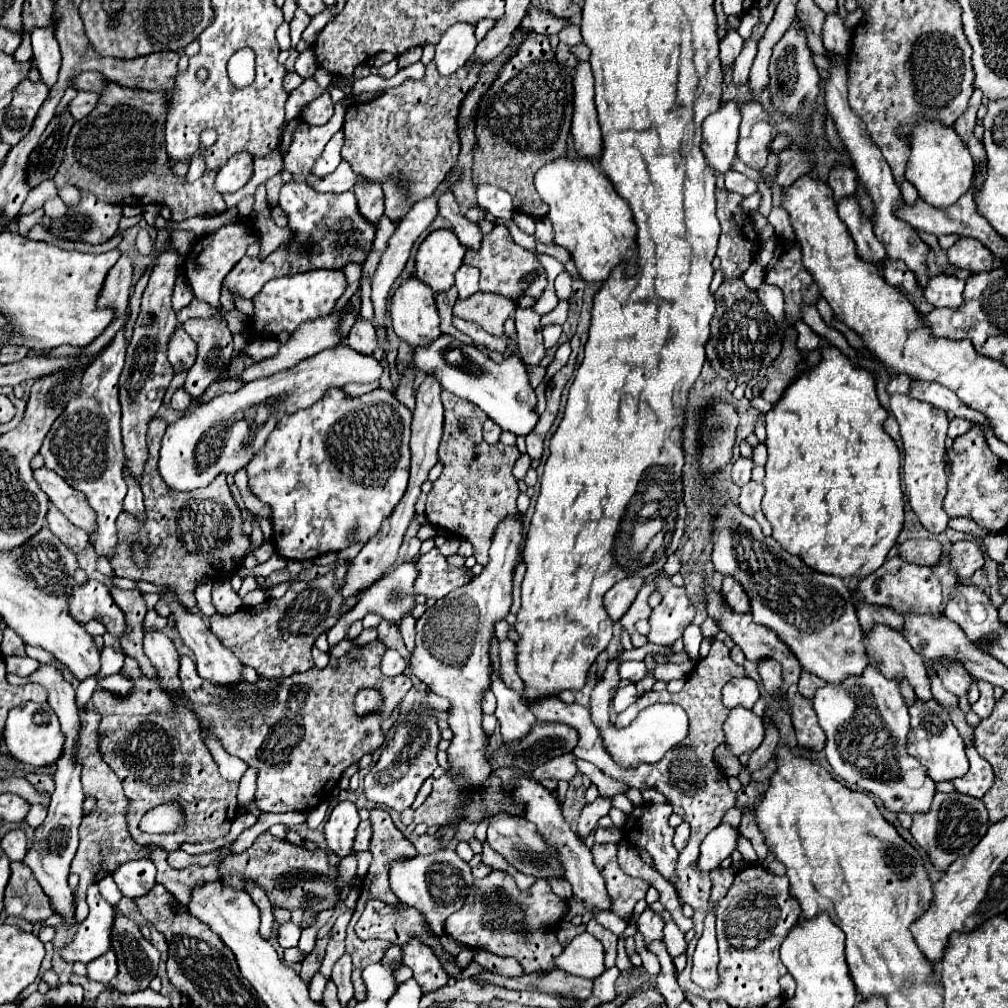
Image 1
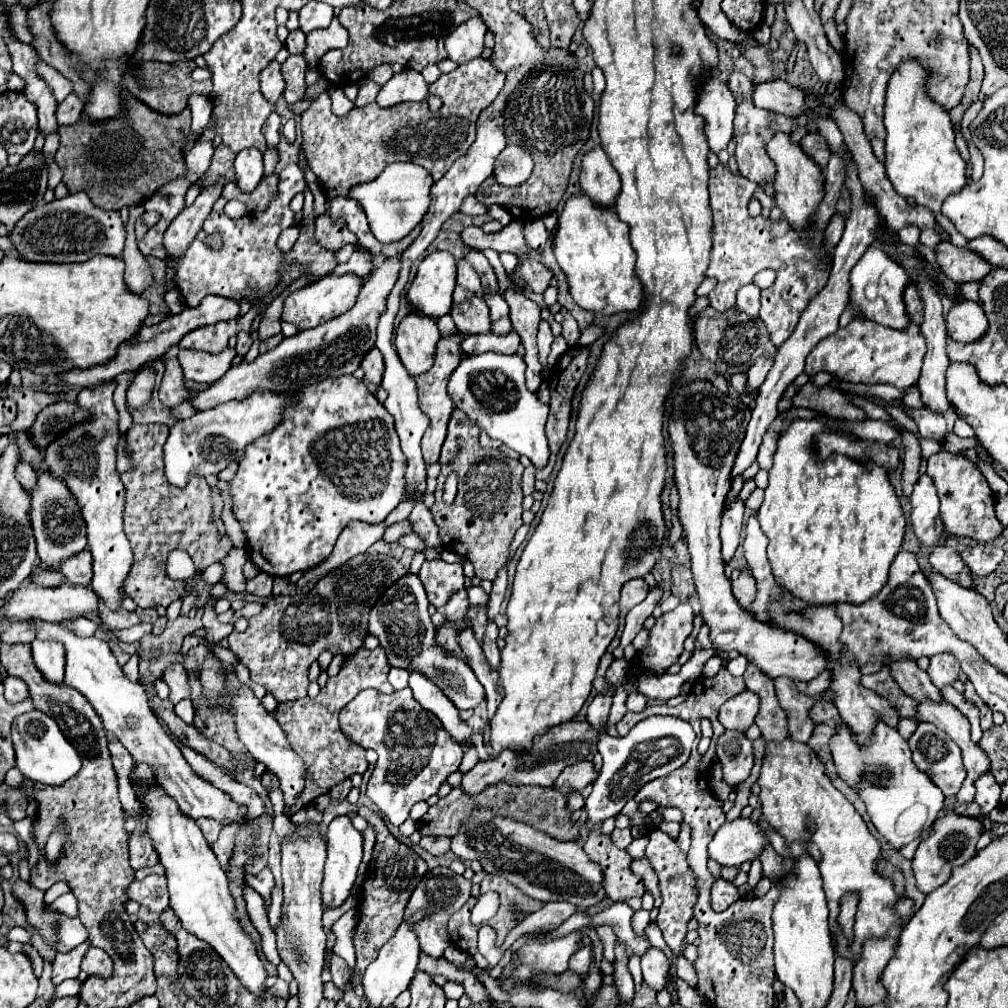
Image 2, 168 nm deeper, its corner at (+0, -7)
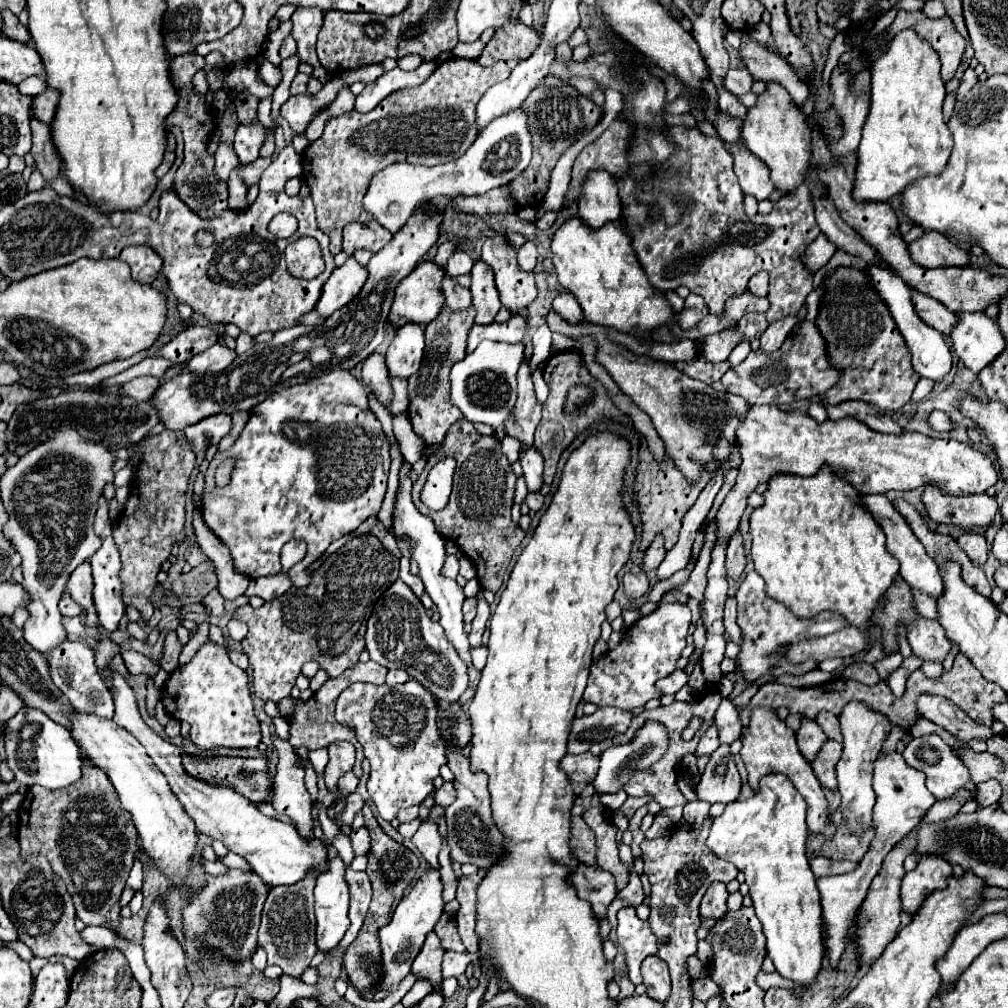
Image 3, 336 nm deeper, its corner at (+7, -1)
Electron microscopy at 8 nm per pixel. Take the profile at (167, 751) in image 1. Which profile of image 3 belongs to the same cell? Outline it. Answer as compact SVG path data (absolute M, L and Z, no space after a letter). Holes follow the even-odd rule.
M136 860L136 864L134 864L132 872L130 872L128 880L126 880L126 886L128 886L128 888L132 888L134 892L138 892L138 890L142 888L142 864L140 864L138 860Z

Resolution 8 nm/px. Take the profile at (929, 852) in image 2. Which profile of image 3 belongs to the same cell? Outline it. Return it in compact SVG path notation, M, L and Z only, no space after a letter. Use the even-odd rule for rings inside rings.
M922 856L918 860L916 870L908 872L902 880L900 888L900 900L902 900L902 910L908 916L914 916L924 898L930 896L936 890L944 890L948 886L948 878L952 876L952 866L938 858L938 856Z

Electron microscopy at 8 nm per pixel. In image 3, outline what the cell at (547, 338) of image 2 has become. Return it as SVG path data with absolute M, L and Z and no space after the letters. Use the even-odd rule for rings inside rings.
M540 370L534 372L532 380L534 380L534 394L536 394L536 400L538 400L538 402L544 402L544 400L548 398L548 384L544 382L542 372L540 372Z

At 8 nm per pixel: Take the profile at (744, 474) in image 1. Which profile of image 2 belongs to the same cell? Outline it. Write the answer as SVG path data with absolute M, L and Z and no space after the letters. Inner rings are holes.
M737 496L729 502L729 506L723 512L723 526L721 526L721 542L723 542L723 560L731 560L735 554L735 548L739 544L739 532L743 528L741 520L745 514L745 502Z

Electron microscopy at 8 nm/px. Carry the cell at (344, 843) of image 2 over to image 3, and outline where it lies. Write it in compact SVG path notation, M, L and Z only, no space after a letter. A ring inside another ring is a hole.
M342 858L328 860L328 870L318 876L316 898L316 948L318 952L332 952L346 934L348 920L348 884L344 880Z

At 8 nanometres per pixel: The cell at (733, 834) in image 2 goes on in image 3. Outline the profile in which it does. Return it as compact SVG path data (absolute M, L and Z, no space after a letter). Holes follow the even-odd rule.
M768 774L760 780L758 792L752 798L730 802L722 816L712 820L710 836L706 840L708 848L724 860L732 862L746 876L746 884L750 888L752 906L756 916L764 926L764 934L768 940L768 956L774 960L776 972L784 978L806 986L814 982L824 956L822 934L818 932L818 922L822 924L822 908L820 908L820 892L816 888L816 876L810 870L810 862L806 858L806 802L794 784L784 774Z

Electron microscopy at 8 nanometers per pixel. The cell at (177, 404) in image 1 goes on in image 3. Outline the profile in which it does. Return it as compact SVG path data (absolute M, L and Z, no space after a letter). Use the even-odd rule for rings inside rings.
M152 376L134 378L120 386L120 396L130 396L134 400L150 400L152 394L158 390L158 386L160 386L160 382Z

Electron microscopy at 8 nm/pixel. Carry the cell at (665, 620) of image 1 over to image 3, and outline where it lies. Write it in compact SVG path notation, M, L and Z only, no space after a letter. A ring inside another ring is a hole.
M680 602L660 604L652 614L642 616L624 632L622 642L614 650L594 658L582 700L592 702L598 708L616 706L622 710L634 710L652 698L660 698L662 692L656 690L654 684L656 680L666 678L676 670L676 662L686 648L688 626L690 608Z

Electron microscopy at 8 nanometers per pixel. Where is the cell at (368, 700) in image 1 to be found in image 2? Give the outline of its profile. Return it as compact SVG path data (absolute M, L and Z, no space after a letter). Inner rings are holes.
M409 688L393 694L363 690L341 710L339 724L355 744L373 748L379 754L377 766L367 782L367 796L393 826L401 826L409 818L415 802L437 794L441 782L459 768L463 758L461 746L447 738L439 718L423 710Z

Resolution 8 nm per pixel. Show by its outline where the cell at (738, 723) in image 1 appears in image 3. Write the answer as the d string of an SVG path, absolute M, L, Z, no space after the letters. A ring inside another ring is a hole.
M722 744L710 756L710 762L696 788L696 796L698 800L704 800L708 804L716 804L716 802L730 804L738 800L740 786L742 782L736 764L732 760L732 754L728 752L728 746Z

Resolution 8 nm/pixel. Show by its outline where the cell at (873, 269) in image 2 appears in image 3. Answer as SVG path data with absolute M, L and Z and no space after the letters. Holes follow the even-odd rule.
M870 266L868 268L868 276L872 280L872 286L876 288L876 292L882 296L882 300L886 302L900 334L904 336L910 352L912 352L912 364L914 370L920 376L926 376L930 380L944 380L948 376L948 372L952 370L952 350L946 344L946 340L942 338L942 334L934 328L930 328L928 324L924 324L920 320L920 316L916 314L914 306L912 306L912 288L894 272L890 272L888 268L878 268L878 266Z

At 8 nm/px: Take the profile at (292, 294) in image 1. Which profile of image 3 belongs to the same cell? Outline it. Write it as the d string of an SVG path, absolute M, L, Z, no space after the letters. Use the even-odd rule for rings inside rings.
M350 256L346 260L346 264L336 268L332 272L332 276L328 278L328 282L324 284L324 290L322 290L322 296L316 304L316 310L322 316L330 316L332 312L336 312L338 308L342 308L344 304L348 304L350 300L354 300L358 296L366 278L368 278L366 266L360 266Z

